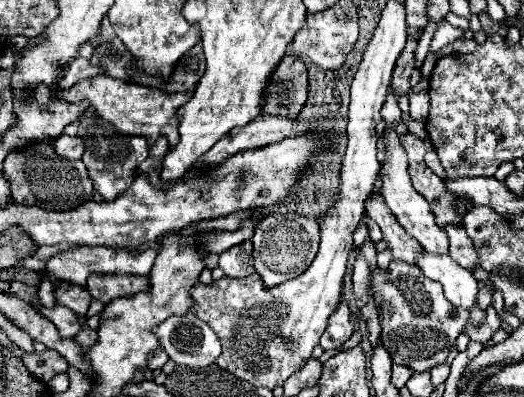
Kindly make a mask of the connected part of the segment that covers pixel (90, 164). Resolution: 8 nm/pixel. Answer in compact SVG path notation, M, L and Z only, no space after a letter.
M88 112L88 116L84 116L78 124L78 132L76 136L80 136L84 140L84 156L82 162L88 170L88 176L94 184L94 190L104 198L104 200L114 200L116 196L120 196L124 190L130 188L132 180L136 178L136 168L140 162L146 160L148 156L148 144L144 136L126 136L120 134L112 124L108 124L106 120L98 118L94 112Z

